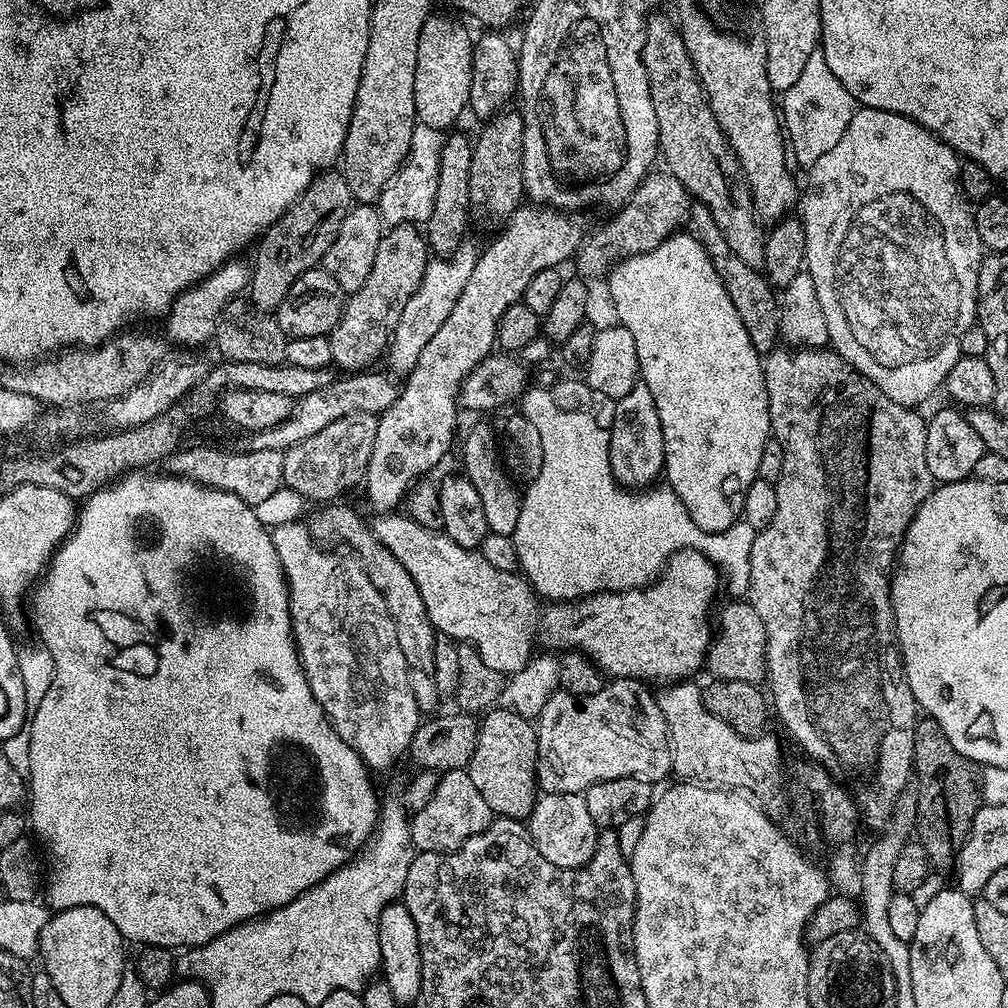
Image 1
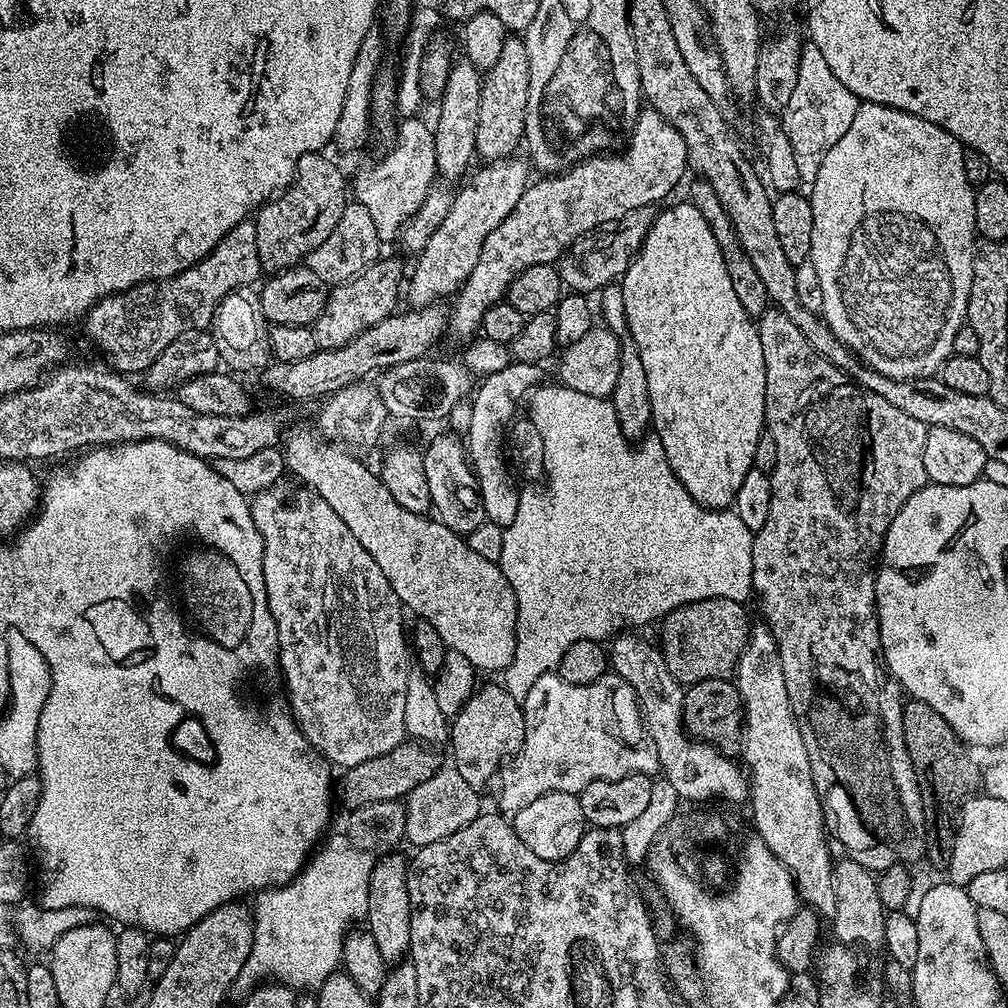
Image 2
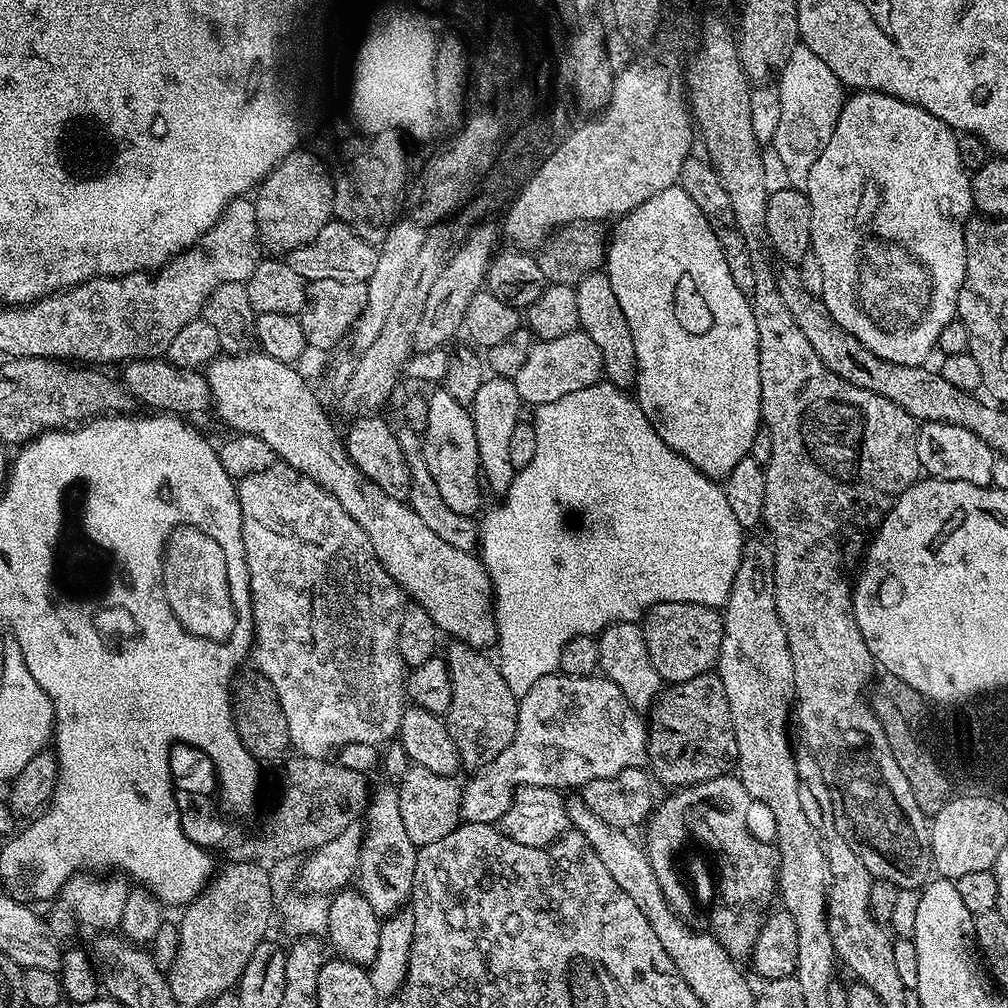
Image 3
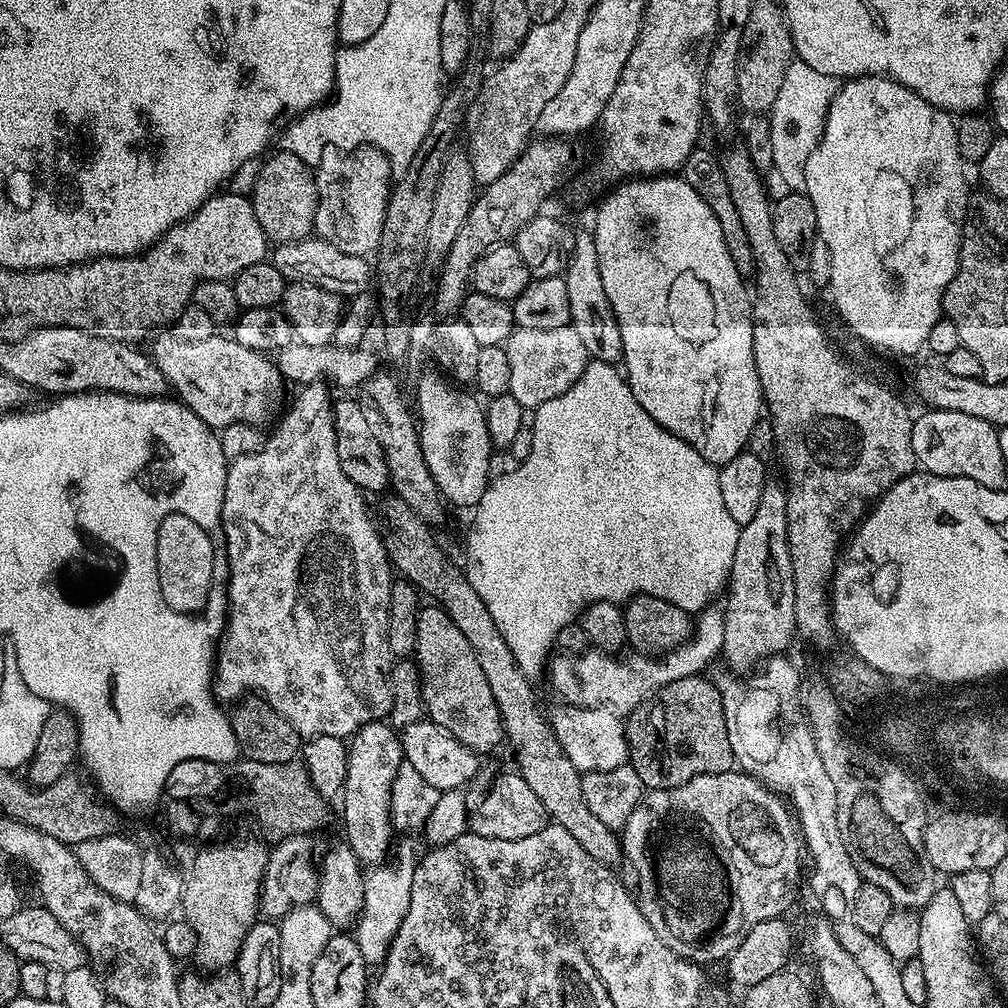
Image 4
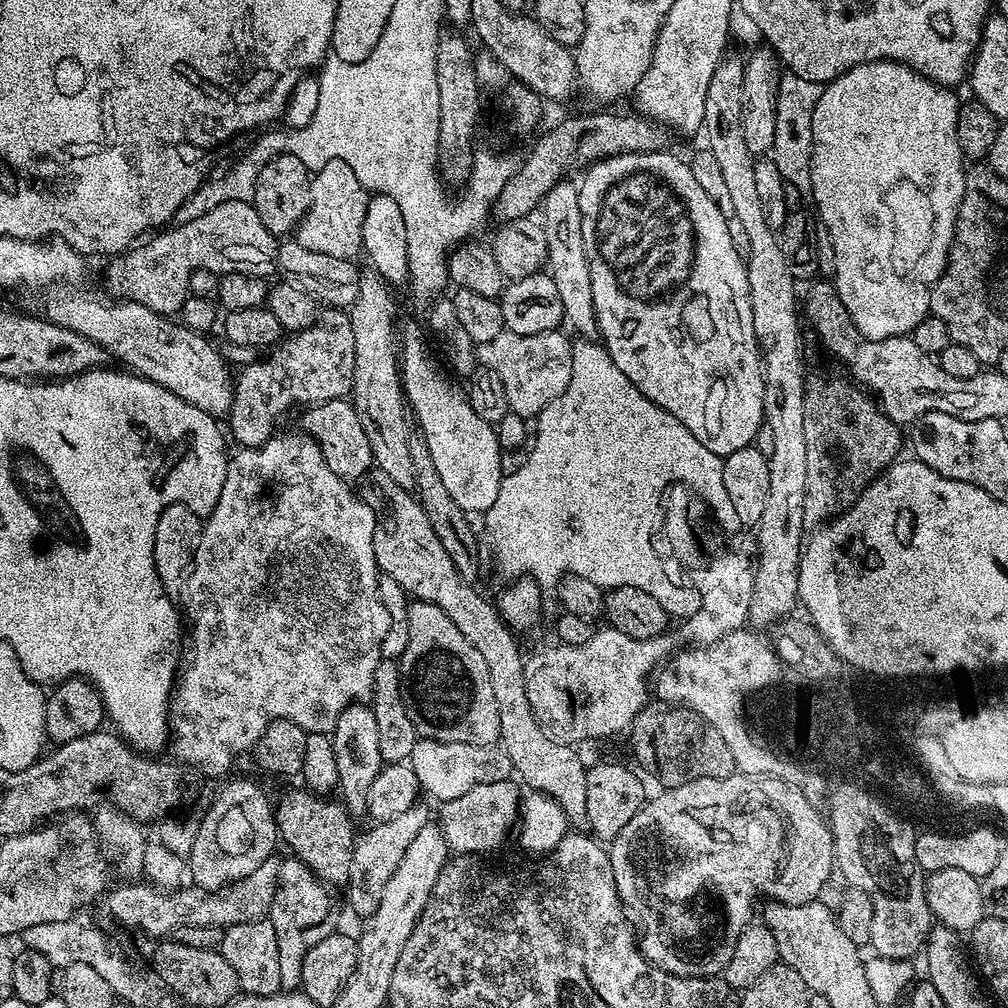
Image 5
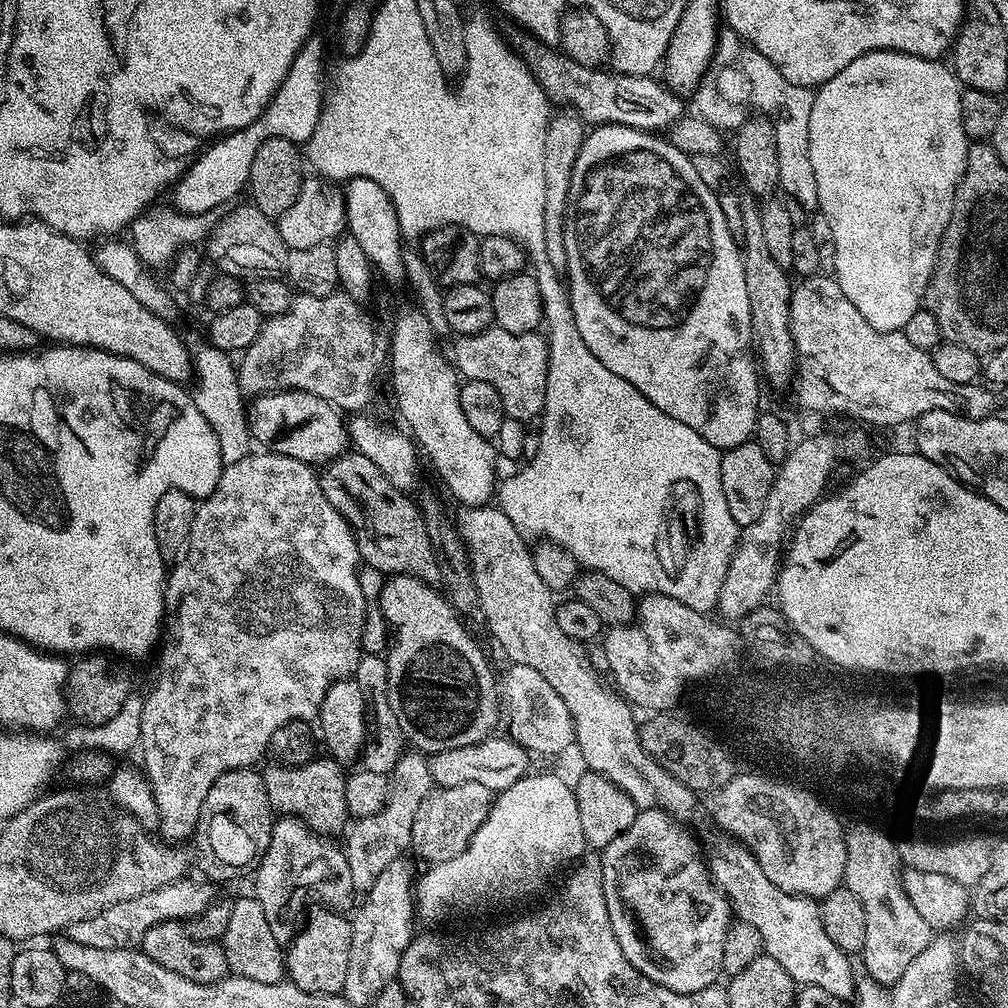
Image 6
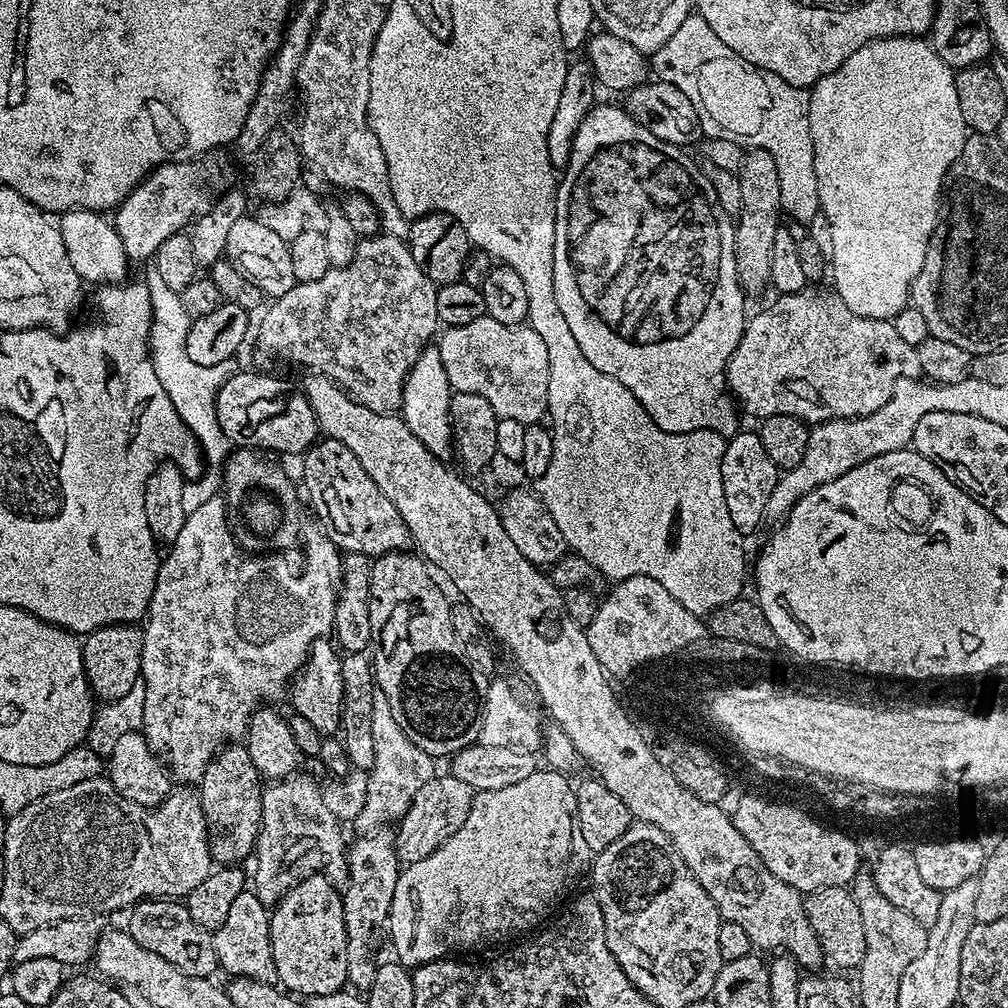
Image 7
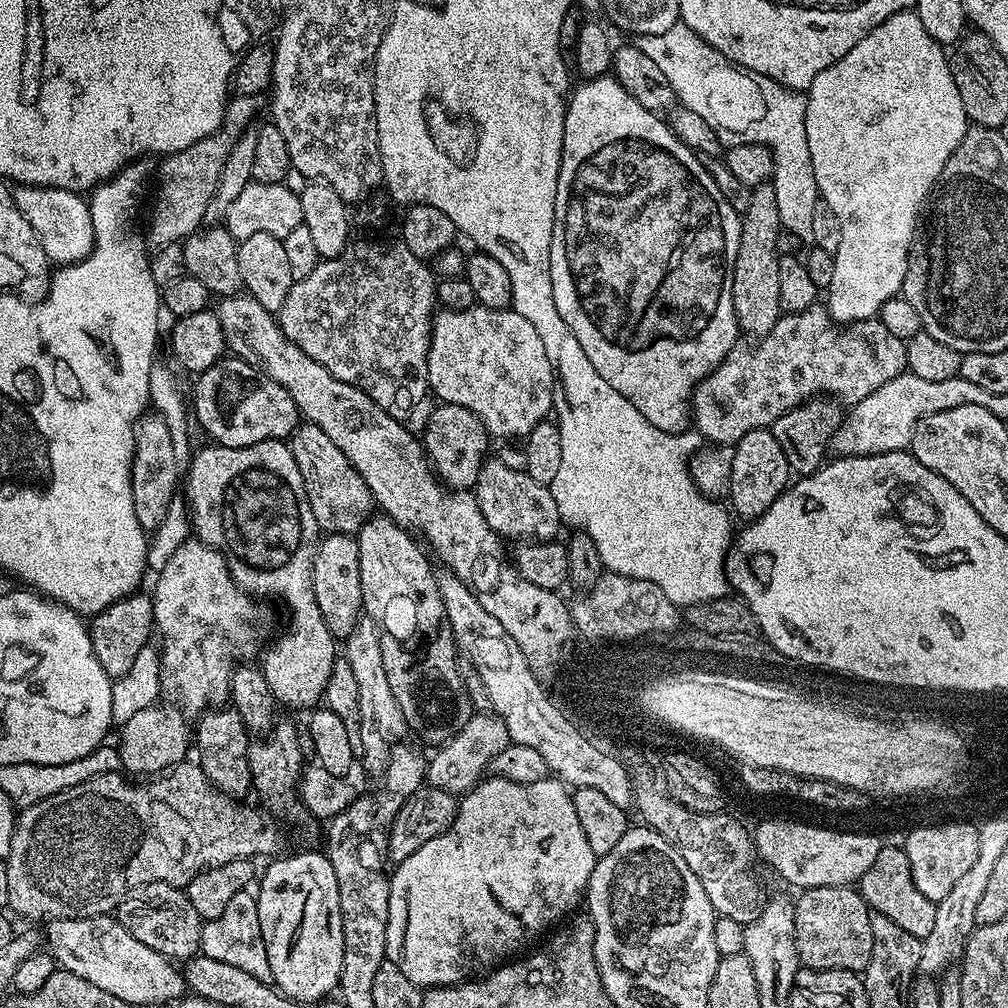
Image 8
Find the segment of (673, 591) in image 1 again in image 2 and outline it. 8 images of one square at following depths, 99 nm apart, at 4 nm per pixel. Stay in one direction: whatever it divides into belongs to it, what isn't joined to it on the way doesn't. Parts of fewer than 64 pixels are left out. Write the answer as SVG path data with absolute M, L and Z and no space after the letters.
M298 428L283 441L282 451L287 471L293 472L301 485L317 492L333 508L334 514L346 522L350 534L362 542L366 554L370 554L370 558L378 562L382 574L386 574L386 582L390 582L394 594L398 594L401 605L411 615L413 612L413 617L430 622L430 626L434 626L434 630L438 630L438 635L442 637L445 649L470 658L470 662L481 673L503 673L504 669L512 665L516 645L516 599L499 563L481 558L475 550L470 550L467 539L461 533L450 530L439 520L402 510L402 506L394 502L390 490L386 490L373 469L371 472L358 457L343 452L348 451L343 447L332 442L323 444L317 440L317 433L313 432L308 428Z

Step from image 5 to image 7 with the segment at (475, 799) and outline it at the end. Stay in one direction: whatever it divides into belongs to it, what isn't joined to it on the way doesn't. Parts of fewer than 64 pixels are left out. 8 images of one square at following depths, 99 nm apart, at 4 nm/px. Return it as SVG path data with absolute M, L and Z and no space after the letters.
M438 774L430 782L418 790L410 810L398 822L400 829L395 829L396 854L405 865L422 862L422 858L430 858L434 850L438 850L451 836L462 830L462 822L470 814L474 790L462 778L451 774Z

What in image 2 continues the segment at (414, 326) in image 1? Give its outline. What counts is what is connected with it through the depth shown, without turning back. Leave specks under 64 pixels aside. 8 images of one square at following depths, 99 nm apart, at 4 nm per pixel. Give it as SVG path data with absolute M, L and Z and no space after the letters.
M511 156L481 165L482 168L460 192L458 190L453 195L452 206L446 218L430 236L426 246L417 253L417 262L409 282L407 279L406 300L408 296L411 307L424 308L447 299L444 297L448 295L455 295L470 276L487 235L514 210L530 182L529 163L523 157L518 157Z

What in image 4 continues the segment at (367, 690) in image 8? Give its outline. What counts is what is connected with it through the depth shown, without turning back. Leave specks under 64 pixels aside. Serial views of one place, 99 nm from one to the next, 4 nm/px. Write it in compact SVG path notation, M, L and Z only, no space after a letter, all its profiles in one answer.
M399 844L395 845L390 858L373 867L364 877L362 910L354 925L354 935L358 950L362 950L362 958L369 966L383 965L388 956L388 948L398 934L398 926L402 926L402 918L406 918L406 910L410 910L410 890L418 856L412 853L410 845Z

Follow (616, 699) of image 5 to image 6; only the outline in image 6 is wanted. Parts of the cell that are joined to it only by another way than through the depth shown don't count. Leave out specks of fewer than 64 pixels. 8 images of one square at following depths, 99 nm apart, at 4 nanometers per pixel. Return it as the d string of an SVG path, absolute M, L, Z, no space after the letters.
M509 663L507 667L504 676L502 672L502 679L498 684L502 716L505 721L508 719L507 735L514 743L521 744L524 751L529 754L537 752L540 756L556 756L559 752L566 751L568 747L571 749L576 735L570 718L570 710L566 710L566 702L562 702L558 694L554 694L554 686L550 686L550 682L546 682L546 678L542 678L542 674L534 670L534 666Z

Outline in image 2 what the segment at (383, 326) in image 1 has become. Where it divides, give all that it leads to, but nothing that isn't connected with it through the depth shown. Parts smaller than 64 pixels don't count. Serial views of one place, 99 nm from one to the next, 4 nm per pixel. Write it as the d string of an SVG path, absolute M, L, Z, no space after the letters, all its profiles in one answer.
M377 259L361 276L356 276L345 284L337 284L329 291L322 314L318 314L315 324L311 325L317 349L346 346L346 342L397 311L396 299L399 296L401 299L402 296L400 264L396 260L384 259Z

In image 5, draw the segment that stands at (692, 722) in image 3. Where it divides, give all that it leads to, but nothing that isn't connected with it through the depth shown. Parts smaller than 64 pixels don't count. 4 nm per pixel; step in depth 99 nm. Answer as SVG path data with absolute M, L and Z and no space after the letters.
M667 702L645 704L644 710L636 715L636 720L632 723L631 736L632 752L641 764L639 767L645 773L653 772L661 780L661 785L685 784L698 778L726 778L736 772L736 763L734 758L730 758L730 750L726 750L726 742L722 742L722 734L718 734L712 724L707 724L702 716L687 706Z

